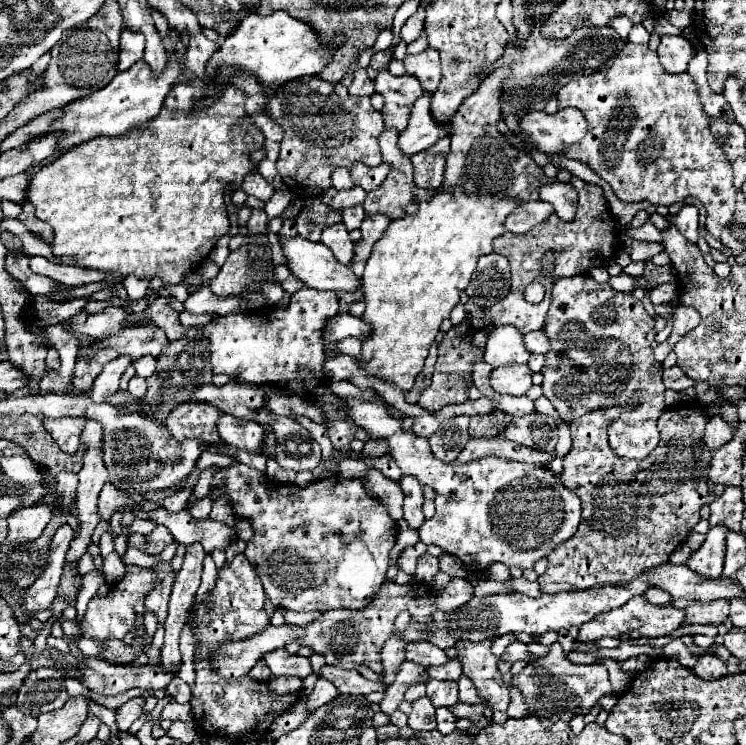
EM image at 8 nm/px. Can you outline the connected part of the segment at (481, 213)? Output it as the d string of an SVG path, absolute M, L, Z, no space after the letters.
M456 188L452 192L440 190L432 200L422 202L416 214L392 220L388 224L382 238L374 244L362 276L362 292L366 302L364 320L374 326L372 336L362 342L360 366L368 374L380 376L402 390L410 390L414 386L414 380L424 368L424 360L440 330L440 324L450 318L452 308L460 302L460 290L456 286L464 286L464 290L468 288L478 258L482 254L494 252L492 240L506 232L504 220L516 206L516 200L492 194L464 194L462 188Z

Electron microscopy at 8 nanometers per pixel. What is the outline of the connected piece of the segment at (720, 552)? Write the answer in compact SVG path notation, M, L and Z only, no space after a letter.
M712 526L706 534L706 542L700 550L692 552L686 560L686 566L692 568L698 576L704 578L718 578L722 574L724 564L724 548L726 548L726 528L724 526Z

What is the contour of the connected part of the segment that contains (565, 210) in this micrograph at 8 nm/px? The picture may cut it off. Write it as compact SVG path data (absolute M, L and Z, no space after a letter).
M552 182L540 188L540 200L550 202L556 208L560 220L574 220L578 206L578 192L572 184Z

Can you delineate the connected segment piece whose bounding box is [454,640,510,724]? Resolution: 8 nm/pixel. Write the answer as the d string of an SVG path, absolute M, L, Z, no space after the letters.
M456 642L456 654L462 662L464 674L476 684L480 696L494 710L494 722L504 724L508 720L506 708L510 704L508 686L502 682L502 674L498 672L498 658L490 652L492 642Z

